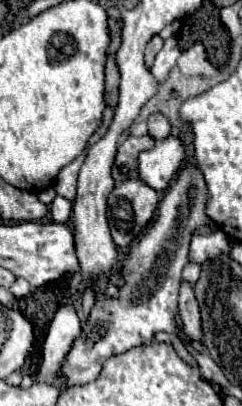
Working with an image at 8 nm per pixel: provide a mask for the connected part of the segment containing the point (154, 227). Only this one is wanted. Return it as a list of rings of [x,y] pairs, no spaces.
[[[193,163],[183,165],[177,179],[171,183],[163,201],[159,203],[155,221],[145,231],[141,241],[133,245],[121,261],[121,275],[125,283],[119,289],[119,297],[97,295],[89,319],[81,327],[81,335],[73,341],[71,351],[65,355],[65,361],[61,365],[59,377],[65,379],[61,389],[95,381],[101,373],[105,359],[149,343],[151,337],[159,331],[181,335],[183,325],[177,307],[181,271],[189,261],[187,253],[193,233],[199,227],[213,223],[213,219],[207,215],[207,203],[209,191],[201,169]]]

